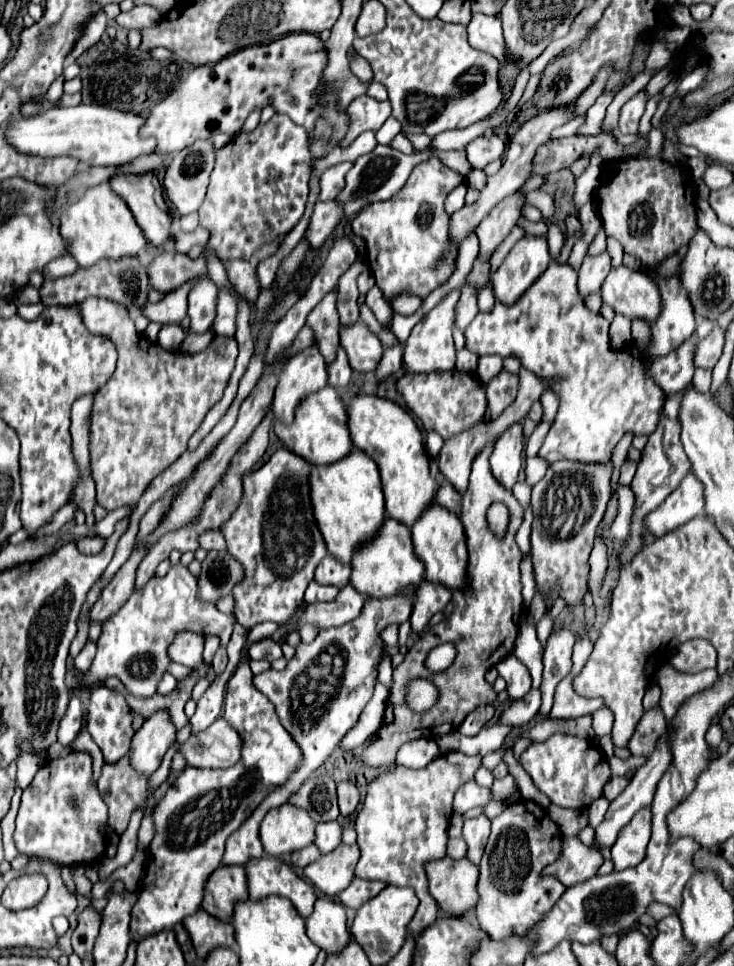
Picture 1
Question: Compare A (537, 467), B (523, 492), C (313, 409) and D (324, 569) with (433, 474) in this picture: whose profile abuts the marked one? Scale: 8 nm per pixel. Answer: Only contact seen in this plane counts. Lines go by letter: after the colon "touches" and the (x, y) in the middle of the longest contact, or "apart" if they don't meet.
A: apart
B: apart
C: touches (347, 427)
D: apart

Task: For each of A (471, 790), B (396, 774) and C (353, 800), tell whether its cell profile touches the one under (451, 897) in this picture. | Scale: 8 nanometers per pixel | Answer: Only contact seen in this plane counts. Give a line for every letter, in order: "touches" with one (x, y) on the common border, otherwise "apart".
A: apart
B: touches (427, 883)
C: apart

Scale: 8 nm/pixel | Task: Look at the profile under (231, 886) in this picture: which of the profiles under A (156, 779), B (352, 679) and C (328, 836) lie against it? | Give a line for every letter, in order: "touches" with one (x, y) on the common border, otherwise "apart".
A: apart
B: touches (232, 864)
C: apart

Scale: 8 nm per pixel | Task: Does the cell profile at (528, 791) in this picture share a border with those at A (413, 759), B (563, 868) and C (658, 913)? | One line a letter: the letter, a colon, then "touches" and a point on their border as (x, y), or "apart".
A: apart
B: apart
C: apart

